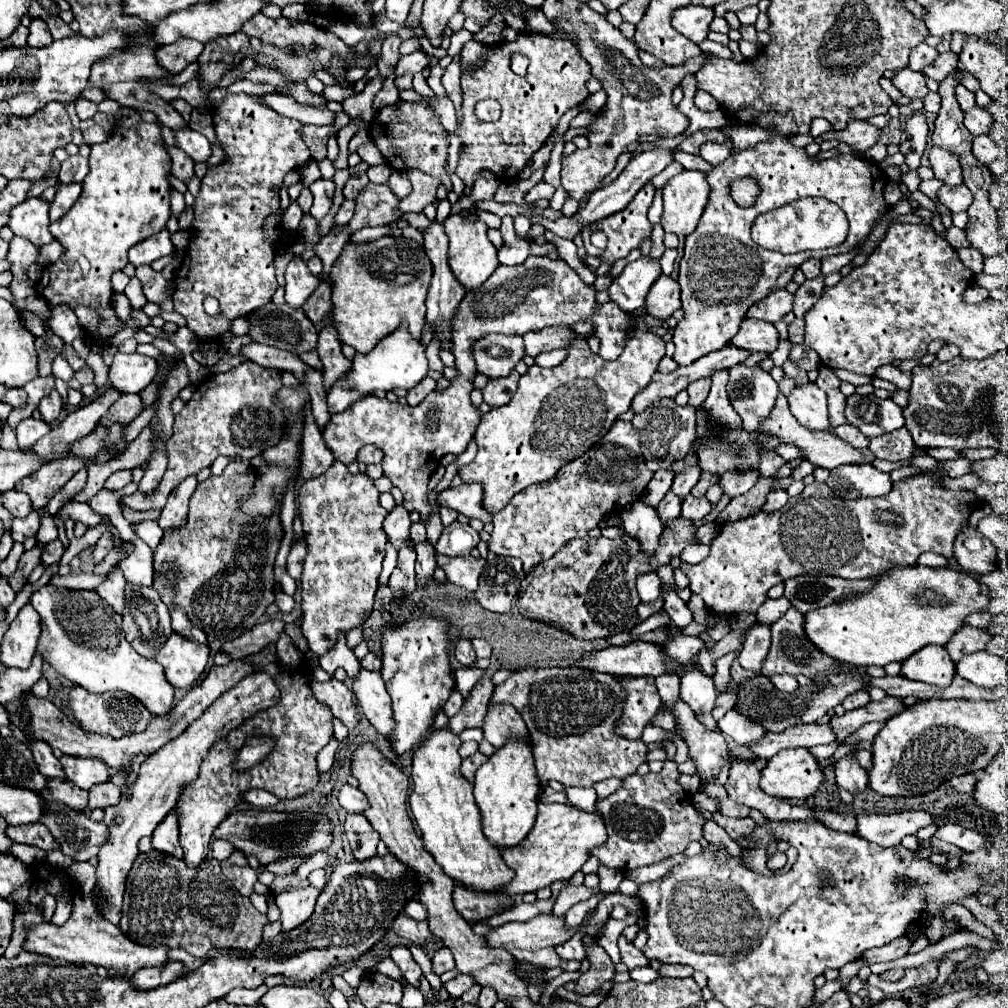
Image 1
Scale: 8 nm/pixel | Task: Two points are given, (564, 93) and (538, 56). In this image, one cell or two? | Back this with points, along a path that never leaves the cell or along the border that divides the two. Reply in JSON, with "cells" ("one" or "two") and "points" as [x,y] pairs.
{"cells":"one","points":[[564,89],[547,75]]}

